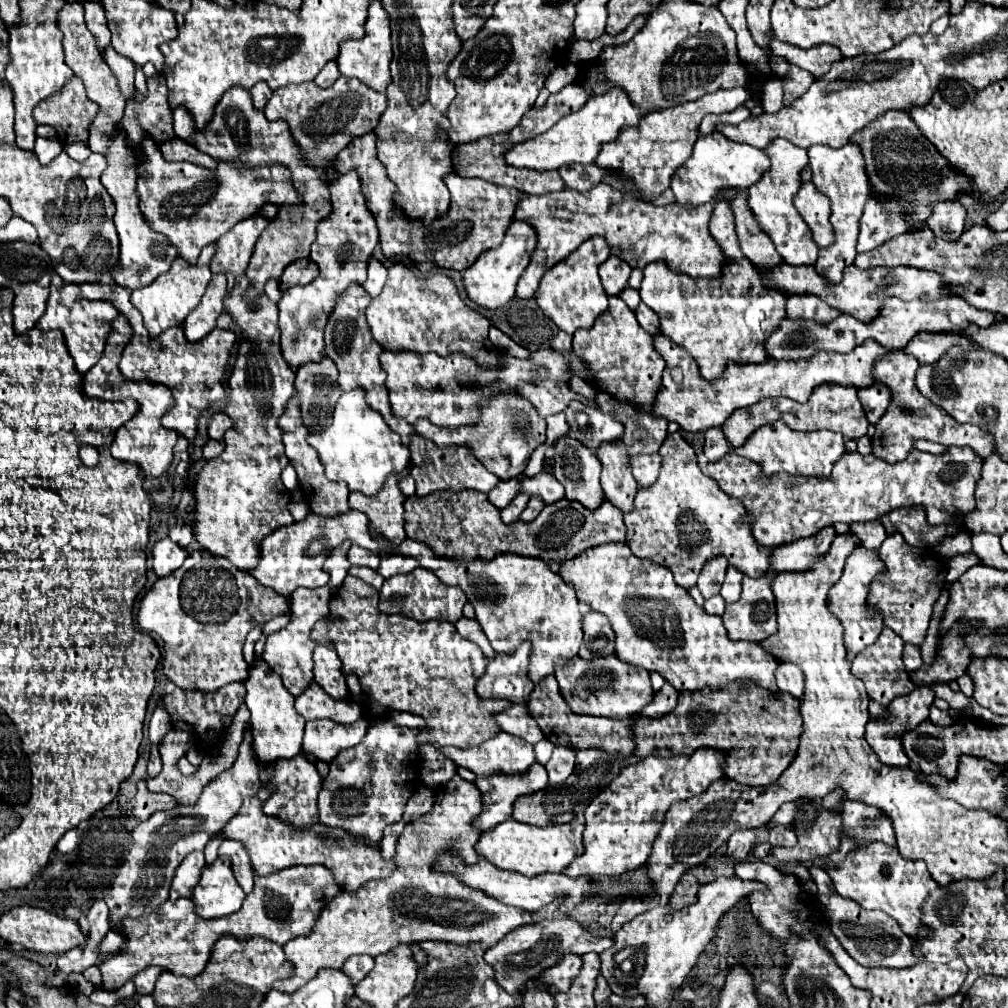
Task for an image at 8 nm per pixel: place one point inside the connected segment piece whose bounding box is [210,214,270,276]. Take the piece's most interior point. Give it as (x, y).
(232, 253)

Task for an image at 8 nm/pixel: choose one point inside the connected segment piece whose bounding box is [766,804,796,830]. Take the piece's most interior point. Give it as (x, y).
(784, 816)

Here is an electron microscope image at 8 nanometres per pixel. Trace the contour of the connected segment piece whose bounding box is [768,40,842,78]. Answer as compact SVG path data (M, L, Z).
M770 40L768 50L772 56L780 56L780 58L788 60L790 64L796 64L802 70L808 70L810 74L814 74L814 78L824 76L830 70L832 62L842 58L842 56L838 56L838 50L830 44L818 44L814 48L804 50L804 48L786 44L782 40Z

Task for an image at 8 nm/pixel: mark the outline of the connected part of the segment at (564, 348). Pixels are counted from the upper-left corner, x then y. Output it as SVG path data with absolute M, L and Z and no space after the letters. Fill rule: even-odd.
M558 332L558 336L552 342L552 350L558 352L570 352L572 350L572 336L566 332Z

